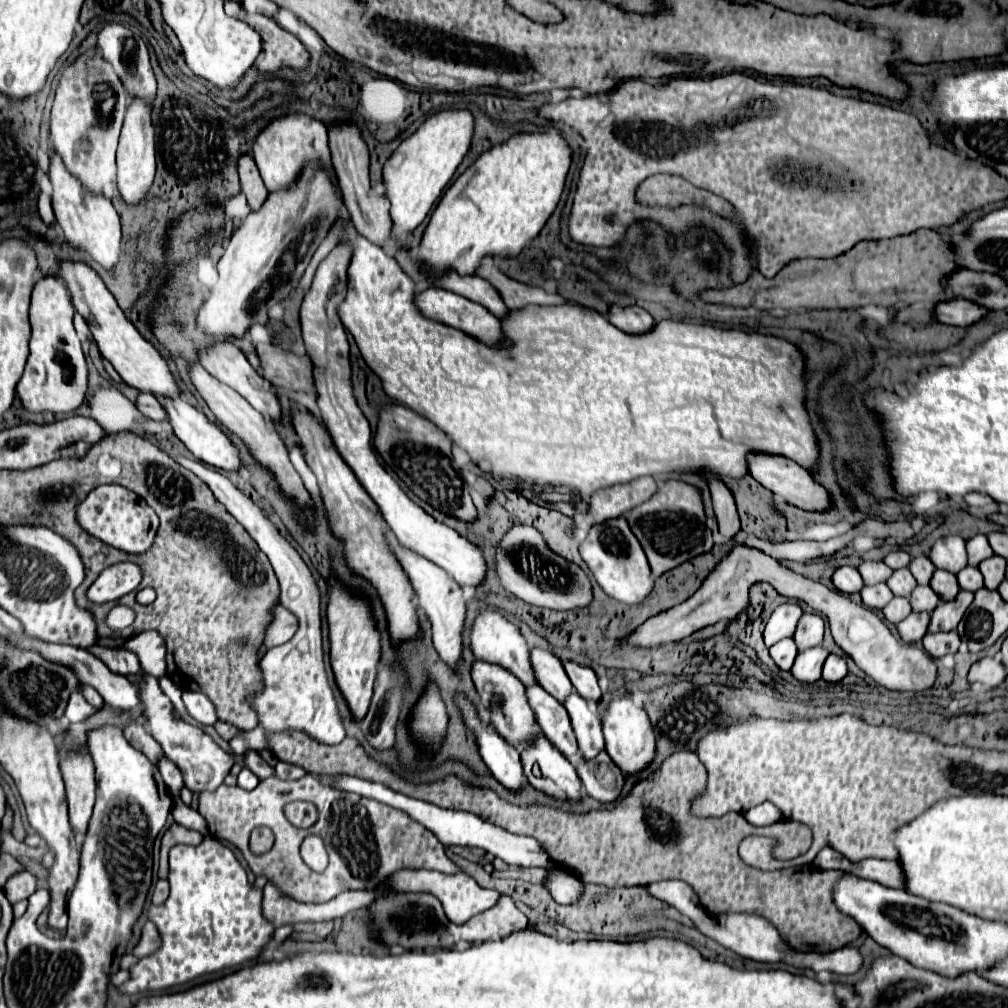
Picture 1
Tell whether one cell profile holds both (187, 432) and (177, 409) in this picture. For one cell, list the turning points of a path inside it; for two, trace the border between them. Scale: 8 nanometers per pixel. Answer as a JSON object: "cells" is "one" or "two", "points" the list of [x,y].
{"cells":"one","points":[[184,419]]}

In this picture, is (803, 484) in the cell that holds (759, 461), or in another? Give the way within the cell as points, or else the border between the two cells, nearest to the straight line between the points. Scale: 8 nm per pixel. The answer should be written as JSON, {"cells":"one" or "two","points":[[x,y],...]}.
{"cells":"one","points":[[782,473]]}

